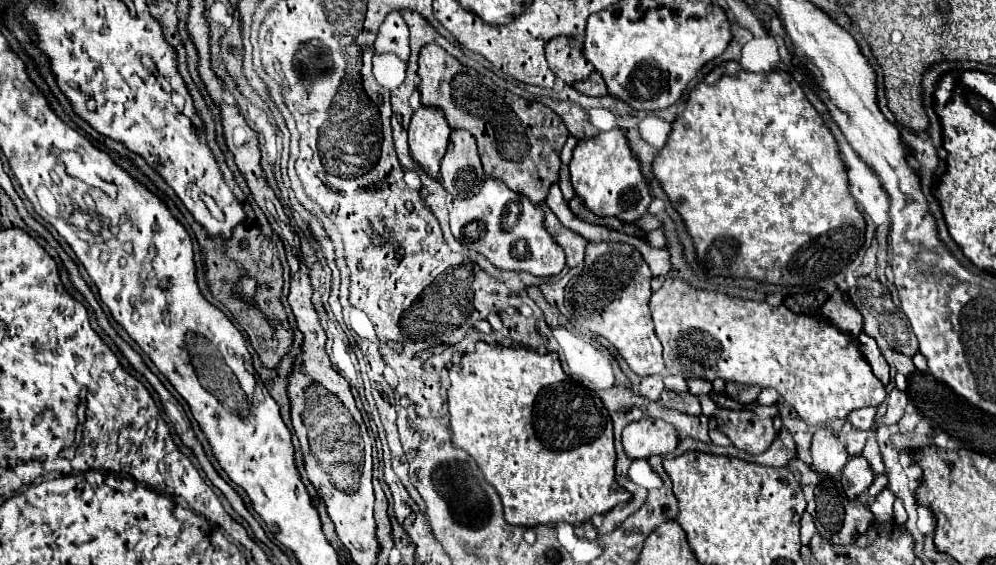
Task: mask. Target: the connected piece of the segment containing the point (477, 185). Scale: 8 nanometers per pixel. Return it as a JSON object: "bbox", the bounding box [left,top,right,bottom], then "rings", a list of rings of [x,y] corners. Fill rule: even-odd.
{"bbox":[441,129,485,197],"rings":[[[453,129],[441,159],[441,183],[453,197],[477,193],[485,181],[475,137],[465,129]]]}

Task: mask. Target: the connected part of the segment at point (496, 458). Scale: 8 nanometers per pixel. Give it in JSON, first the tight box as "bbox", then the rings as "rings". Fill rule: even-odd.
{"bbox":[447,341,633,527],"rings":[[[483,341],[477,343],[475,353],[465,353],[461,357],[461,361],[457,365],[453,365],[449,369],[449,391],[447,391],[447,403],[449,403],[449,415],[451,415],[451,429],[453,429],[453,445],[465,449],[467,453],[471,453],[471,457],[475,457],[475,461],[479,461],[479,469],[483,469],[483,475],[487,477],[487,481],[491,481],[491,485],[495,485],[497,493],[501,495],[503,507],[505,507],[505,517],[507,523],[515,523],[515,525],[523,525],[523,527],[535,527],[535,525],[557,525],[561,521],[577,525],[577,523],[587,523],[591,521],[593,515],[601,515],[611,511],[615,505],[619,503],[627,503],[633,499],[633,495],[629,491],[625,491],[617,479],[615,479],[615,447],[613,447],[613,423],[609,417],[607,407],[603,405],[601,397],[593,391],[587,391],[585,387],[581,387],[575,379],[571,379],[563,369],[561,369],[561,361],[557,353],[537,353],[529,347],[503,347],[503,345],[487,345]]]}

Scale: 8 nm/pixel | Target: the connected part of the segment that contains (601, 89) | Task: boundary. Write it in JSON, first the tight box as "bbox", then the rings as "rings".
{"bbox":[573,73,607,97],"rings":[[[591,73],[591,77],[587,79],[587,81],[581,81],[581,83],[575,83],[573,85],[577,91],[581,91],[581,93],[585,93],[585,95],[591,95],[591,97],[601,97],[601,95],[605,95],[607,93],[607,85],[605,85],[605,81],[603,81],[603,77],[601,77],[601,73]]]}

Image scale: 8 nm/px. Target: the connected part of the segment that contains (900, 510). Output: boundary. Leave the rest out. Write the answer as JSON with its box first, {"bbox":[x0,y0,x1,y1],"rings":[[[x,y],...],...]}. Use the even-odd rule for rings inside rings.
{"bbox":[893,498,908,526],"rings":[[[896,498],[893,506],[893,521],[899,526],[904,526],[907,522],[908,516],[903,507],[901,499]]]}

